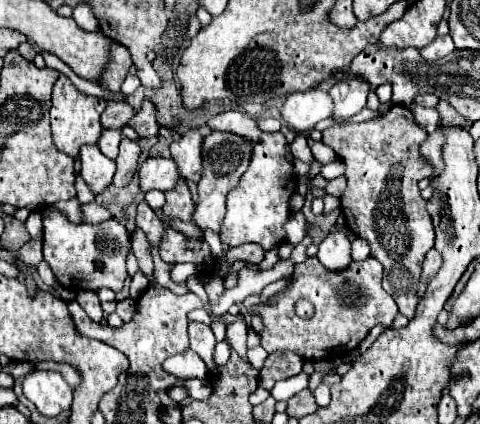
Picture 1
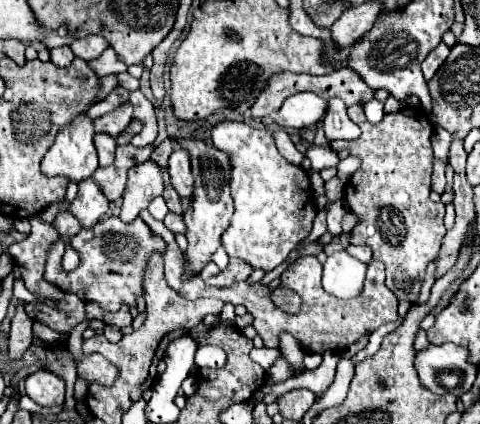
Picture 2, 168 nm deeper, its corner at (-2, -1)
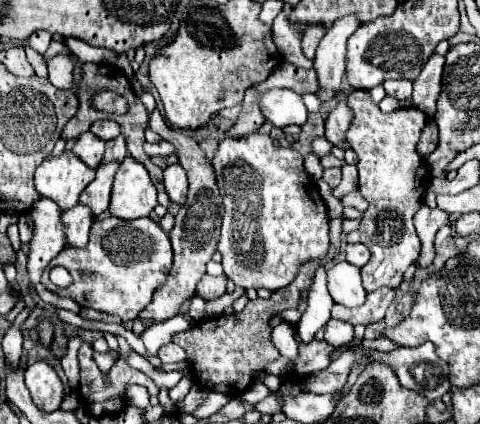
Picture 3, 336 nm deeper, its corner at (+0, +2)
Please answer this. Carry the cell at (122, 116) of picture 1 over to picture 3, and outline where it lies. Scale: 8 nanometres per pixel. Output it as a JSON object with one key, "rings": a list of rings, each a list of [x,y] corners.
{"rings":[[[97,120],[97,122],[93,122],[91,132],[103,140],[111,140],[111,138],[119,136],[121,126],[115,120]]]}

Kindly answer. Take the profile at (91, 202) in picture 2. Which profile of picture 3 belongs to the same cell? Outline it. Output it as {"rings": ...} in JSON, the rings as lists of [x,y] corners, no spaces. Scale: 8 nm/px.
{"rings":[[[73,206],[73,210],[63,212],[63,224],[67,234],[67,246],[87,246],[89,230],[93,224],[93,212],[87,206]]]}

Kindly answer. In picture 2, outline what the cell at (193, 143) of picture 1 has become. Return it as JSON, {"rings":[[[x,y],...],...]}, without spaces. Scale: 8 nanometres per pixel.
{"rings":[[[183,149],[175,151],[169,157],[167,171],[171,175],[171,185],[175,187],[179,197],[191,197],[191,193],[193,193],[193,175],[191,175],[189,157],[187,157],[187,153]]]}

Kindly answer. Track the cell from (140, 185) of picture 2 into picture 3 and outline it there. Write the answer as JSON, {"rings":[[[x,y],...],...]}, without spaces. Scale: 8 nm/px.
{"rings":[[[125,158],[115,174],[109,212],[115,218],[135,220],[149,216],[157,204],[157,188],[153,186],[149,172],[133,158]]]}

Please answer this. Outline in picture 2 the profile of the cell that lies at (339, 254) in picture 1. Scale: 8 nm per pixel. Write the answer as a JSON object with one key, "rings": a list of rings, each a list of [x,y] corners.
{"rings":[[[347,251],[327,257],[323,265],[323,289],[339,299],[357,297],[363,289],[367,265],[353,259]]]}

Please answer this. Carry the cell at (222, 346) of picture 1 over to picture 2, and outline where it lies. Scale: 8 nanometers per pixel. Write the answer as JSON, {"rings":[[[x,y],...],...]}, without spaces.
{"rings":[[[215,345],[199,347],[195,353],[195,365],[209,367],[209,369],[223,367],[225,365],[225,351],[221,347],[215,347]]]}

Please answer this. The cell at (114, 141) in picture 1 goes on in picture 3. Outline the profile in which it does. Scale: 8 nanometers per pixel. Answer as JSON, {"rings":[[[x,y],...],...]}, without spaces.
{"rings":[[[85,132],[79,136],[79,140],[73,146],[73,152],[91,168],[97,168],[105,154],[105,142],[91,132]]]}

